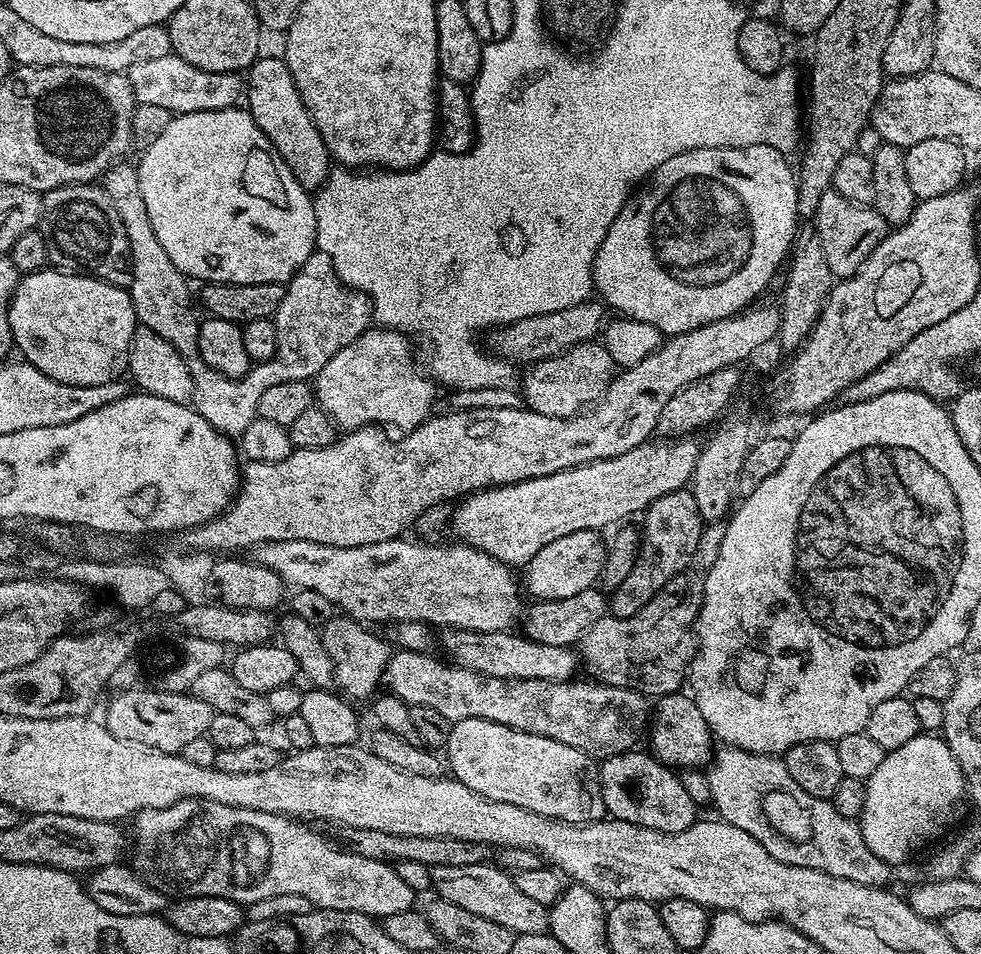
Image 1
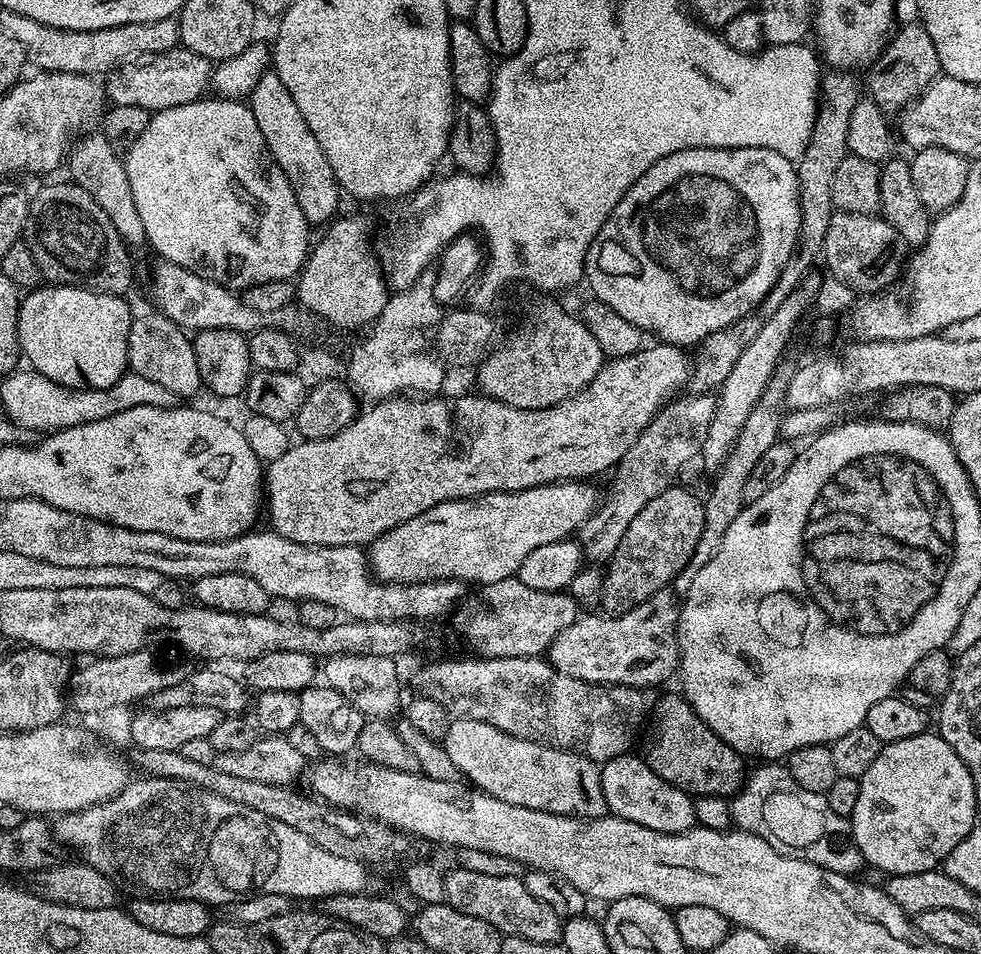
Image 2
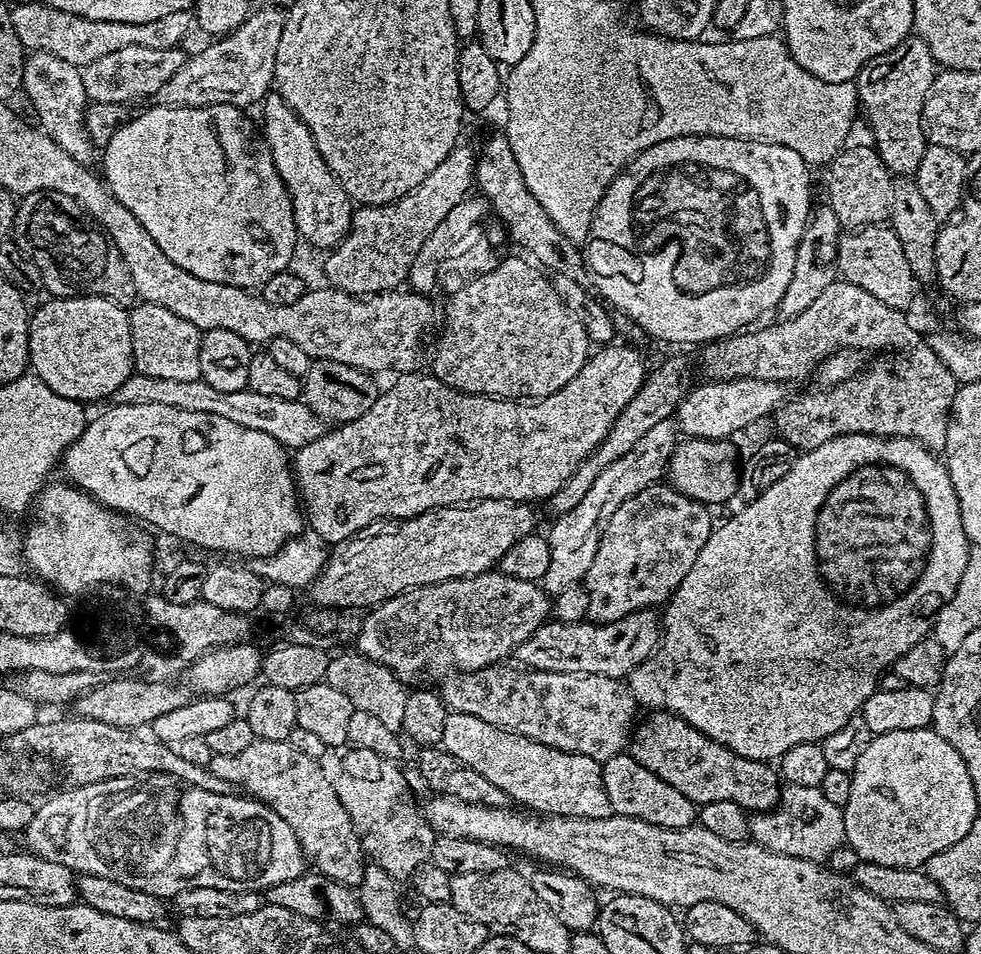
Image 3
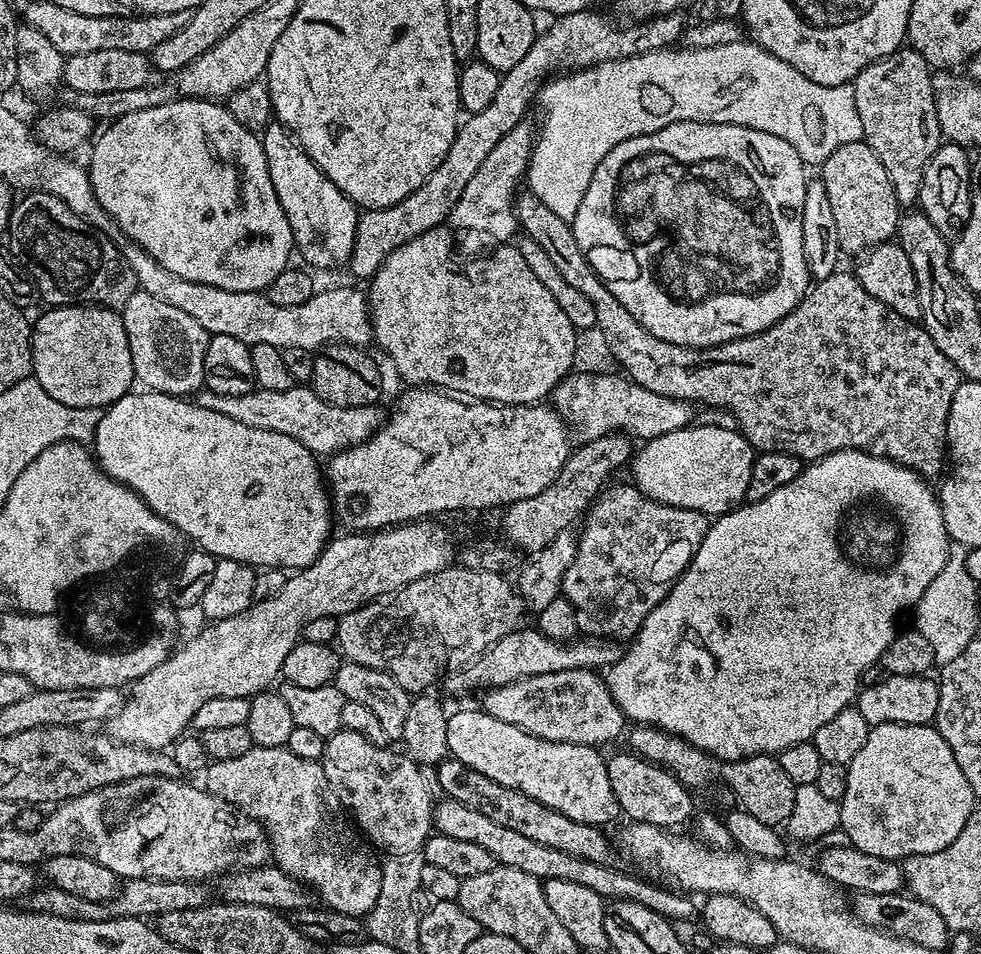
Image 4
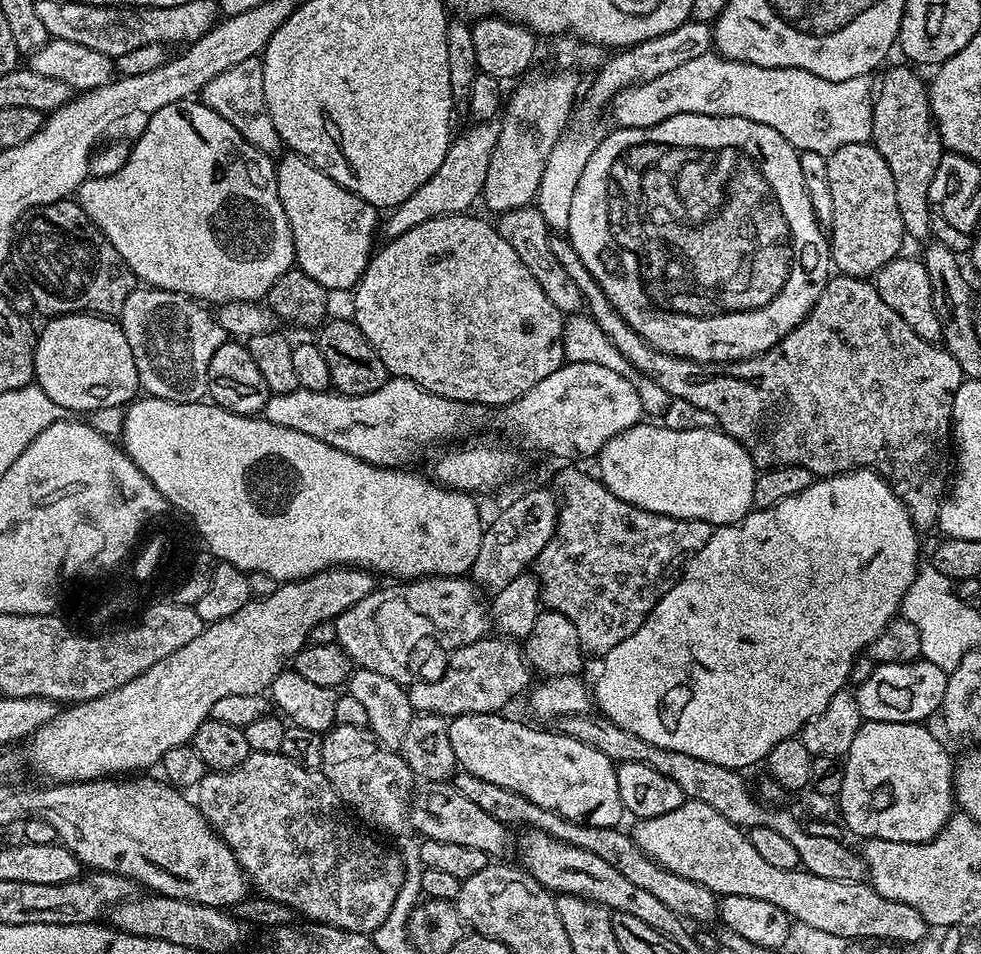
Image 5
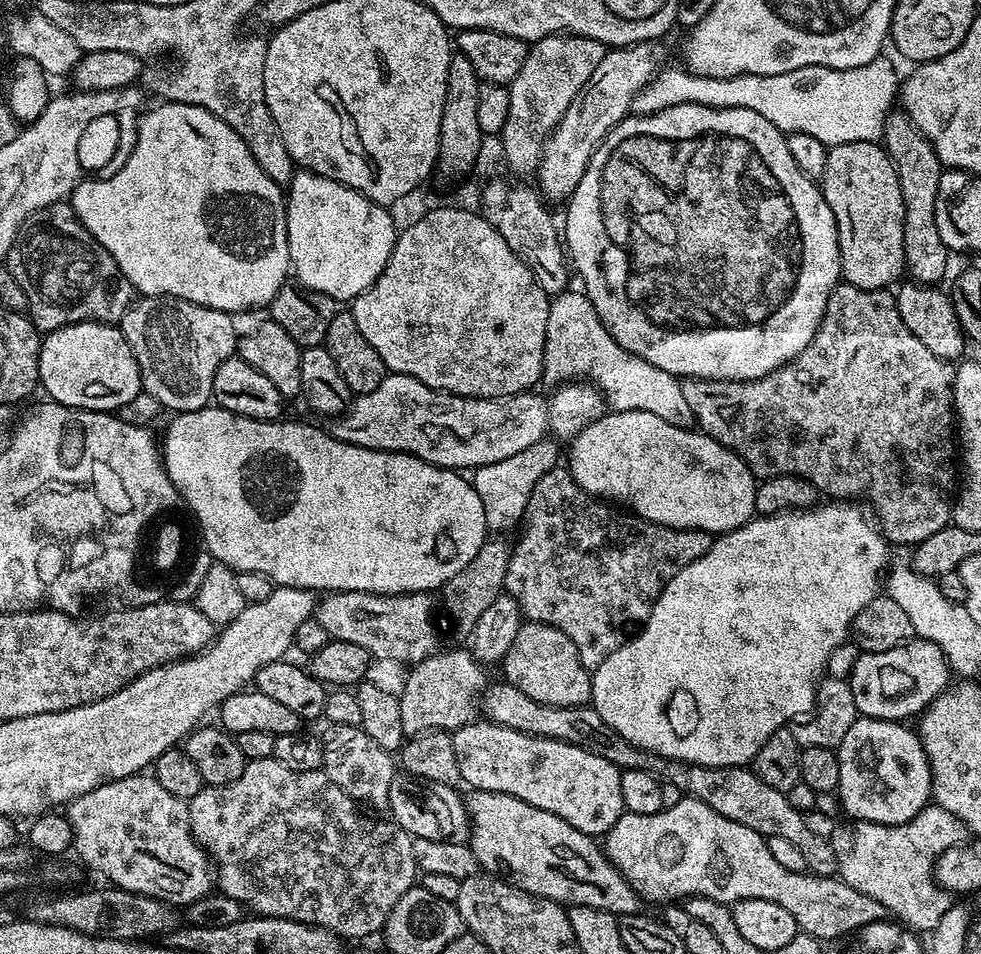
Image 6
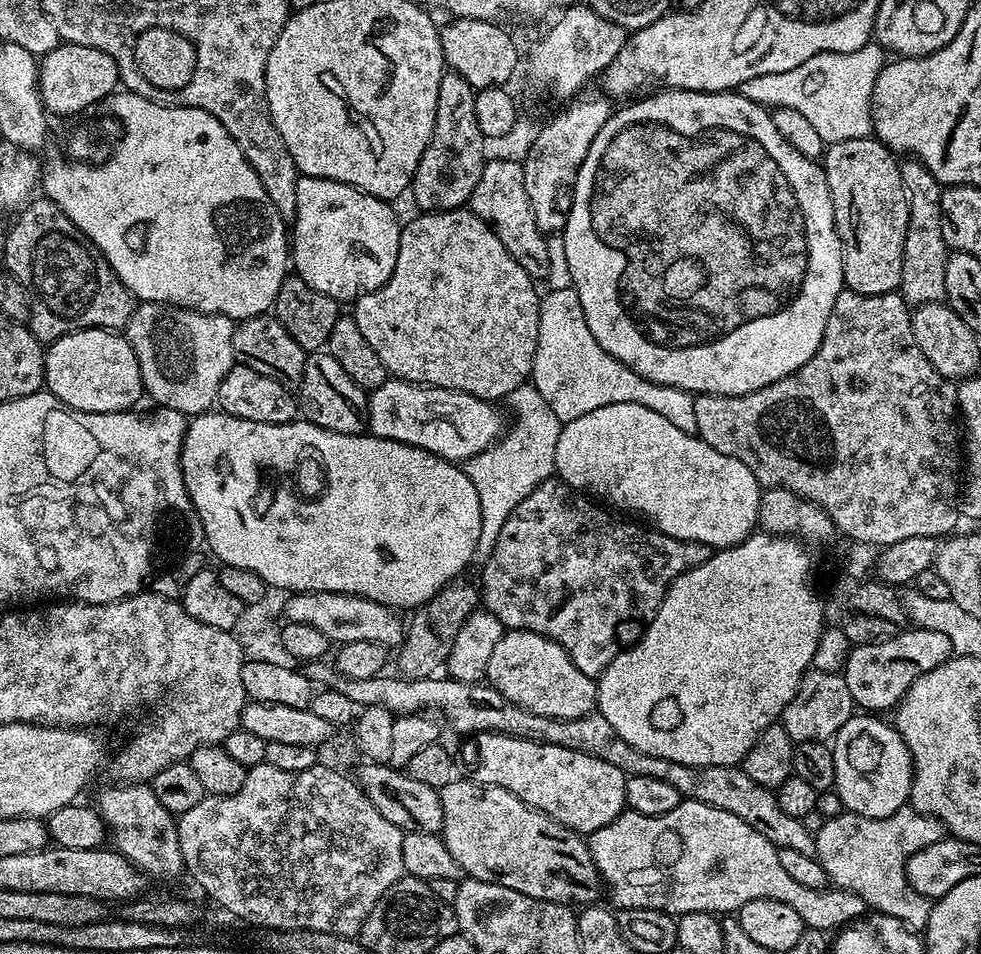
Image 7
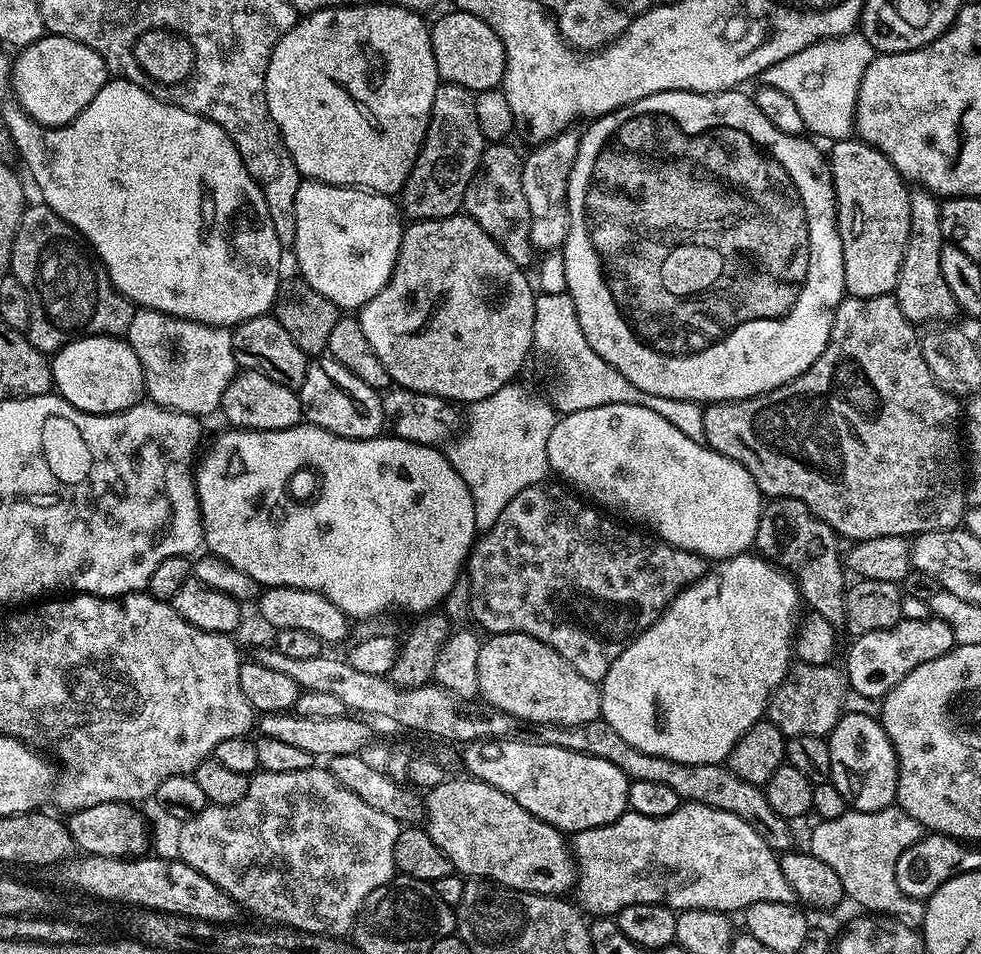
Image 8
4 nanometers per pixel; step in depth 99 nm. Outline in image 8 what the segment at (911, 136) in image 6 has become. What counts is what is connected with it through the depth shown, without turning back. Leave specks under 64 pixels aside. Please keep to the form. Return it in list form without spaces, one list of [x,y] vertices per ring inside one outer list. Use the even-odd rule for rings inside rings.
[[[916,190],[908,197],[910,202],[910,234],[906,242],[906,250],[902,258],[902,266],[898,274],[894,293],[902,314],[911,320],[913,325],[936,322],[952,322],[958,316],[958,307],[950,286],[946,286],[946,278],[942,278],[942,246],[946,243],[940,225],[941,201],[927,190]]]

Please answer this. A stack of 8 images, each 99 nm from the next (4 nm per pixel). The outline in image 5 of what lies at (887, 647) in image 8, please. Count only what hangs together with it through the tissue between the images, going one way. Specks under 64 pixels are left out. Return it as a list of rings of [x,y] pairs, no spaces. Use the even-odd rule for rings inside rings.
[[[905,658],[903,660],[889,660],[877,663],[877,668],[860,684],[860,689],[855,689],[854,695],[858,702],[858,710],[865,721],[877,720],[891,724],[914,724],[927,721],[927,716],[932,716],[941,711],[944,702],[944,691],[948,685],[948,673],[942,671],[934,662],[923,658]]]

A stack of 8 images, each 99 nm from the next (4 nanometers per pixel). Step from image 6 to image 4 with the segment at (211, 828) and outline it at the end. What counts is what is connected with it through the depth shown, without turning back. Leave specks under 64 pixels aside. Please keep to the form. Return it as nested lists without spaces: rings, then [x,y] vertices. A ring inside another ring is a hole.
[[[254,746],[239,758],[211,761],[202,773],[202,779],[204,779],[203,787],[211,796],[225,800],[236,811],[244,813],[251,820],[257,820],[263,826],[268,834],[270,856],[275,867],[299,880],[315,895],[317,892],[320,895],[319,903],[324,908],[359,918],[366,917],[368,912],[374,909],[374,902],[377,901],[381,889],[383,872],[381,861],[379,859],[376,861],[377,853],[363,839],[355,840],[355,836],[358,836],[357,829],[342,811],[340,800],[327,781],[320,760],[307,761],[306,758],[298,758],[298,754],[291,752],[287,746],[283,748]]]

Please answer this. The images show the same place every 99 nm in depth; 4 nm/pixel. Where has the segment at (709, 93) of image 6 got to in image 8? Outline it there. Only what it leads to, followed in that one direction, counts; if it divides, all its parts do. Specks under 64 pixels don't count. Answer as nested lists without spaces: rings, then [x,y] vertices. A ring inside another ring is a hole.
[[[853,30],[845,36],[814,42],[798,54],[790,54],[790,58],[767,68],[762,80],[767,87],[782,90],[782,94],[796,103],[809,133],[817,132],[828,142],[847,140],[854,132],[856,94],[862,74],[876,55],[876,49],[870,46],[864,33]]]

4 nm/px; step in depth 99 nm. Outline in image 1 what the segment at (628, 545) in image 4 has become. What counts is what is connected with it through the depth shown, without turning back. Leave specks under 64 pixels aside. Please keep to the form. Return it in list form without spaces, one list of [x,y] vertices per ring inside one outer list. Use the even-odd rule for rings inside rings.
[[[681,490],[662,494],[643,513],[644,526],[639,533],[639,552],[636,555],[630,574],[622,581],[622,586],[611,589],[610,612],[618,618],[630,618],[654,598],[687,566],[698,550],[698,538],[704,532],[706,522],[698,514],[698,502],[694,502],[691,490]]]

